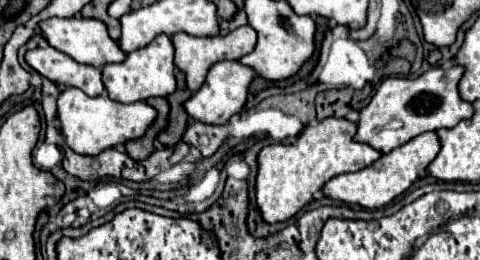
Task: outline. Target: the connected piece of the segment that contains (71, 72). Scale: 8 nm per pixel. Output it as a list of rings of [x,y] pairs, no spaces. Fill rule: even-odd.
[[[44,46],[26,52],[26,62],[40,72],[44,78],[60,84],[60,86],[74,86],[86,92],[88,96],[100,96],[104,92],[100,70],[88,64],[78,64],[64,52]]]

